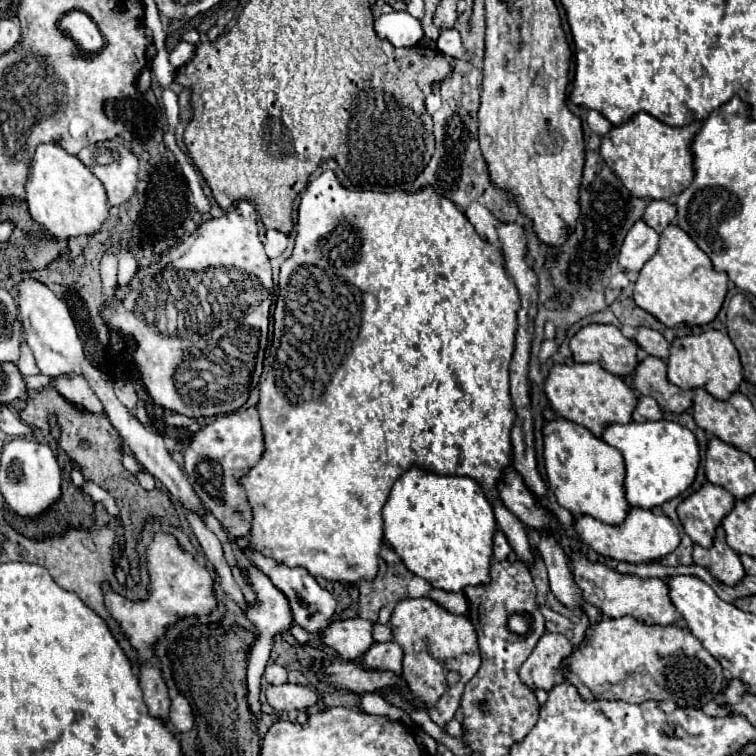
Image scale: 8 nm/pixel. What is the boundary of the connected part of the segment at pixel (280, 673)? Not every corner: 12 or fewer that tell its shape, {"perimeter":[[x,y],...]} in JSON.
{"perimeter":[[269,665],[263,675],[267,681],[287,681],[281,665]]}

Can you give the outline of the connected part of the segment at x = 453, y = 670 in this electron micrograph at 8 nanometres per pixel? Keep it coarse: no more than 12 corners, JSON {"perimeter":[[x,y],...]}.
{"perimeter":[[429,597],[391,615],[403,679],[445,729],[481,665],[477,631]]}

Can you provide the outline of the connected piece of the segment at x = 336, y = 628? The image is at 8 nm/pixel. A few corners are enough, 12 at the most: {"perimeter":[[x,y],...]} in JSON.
{"perimeter":[[361,617],[331,621],[319,639],[357,659],[373,643],[373,623]]}

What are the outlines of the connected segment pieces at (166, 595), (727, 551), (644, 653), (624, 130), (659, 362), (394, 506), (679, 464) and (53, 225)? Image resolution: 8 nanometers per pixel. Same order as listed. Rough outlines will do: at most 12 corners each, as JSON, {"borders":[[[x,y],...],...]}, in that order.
{"borders":[[[155,535],[149,599],[105,587],[105,605],[139,651],[149,713],[169,721],[153,643],[177,617],[215,607],[215,573]],[[717,527],[711,547],[693,545],[693,563],[725,585],[745,575]],[[591,623],[563,659],[583,701],[701,709],[725,689],[689,629]],[[649,113],[613,127],[601,155],[641,199],[675,199],[695,177],[701,121]],[[647,355],[633,387],[661,409],[685,413],[693,393],[669,383],[667,363]],[[413,465],[383,507],[405,567],[487,583],[493,507],[475,479]],[[673,421],[605,427],[625,501],[659,507],[693,483],[695,435]],[[57,143],[35,149],[31,217],[57,239],[93,235],[103,183]]]}

